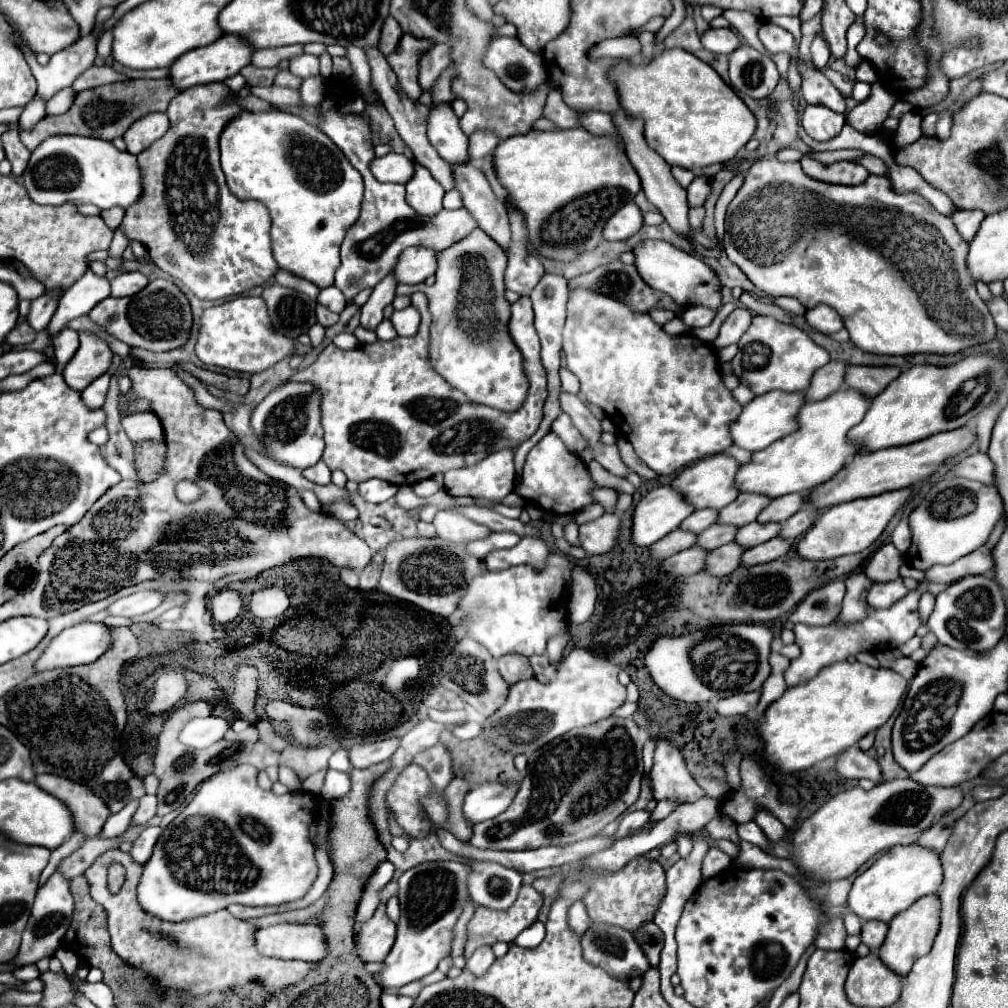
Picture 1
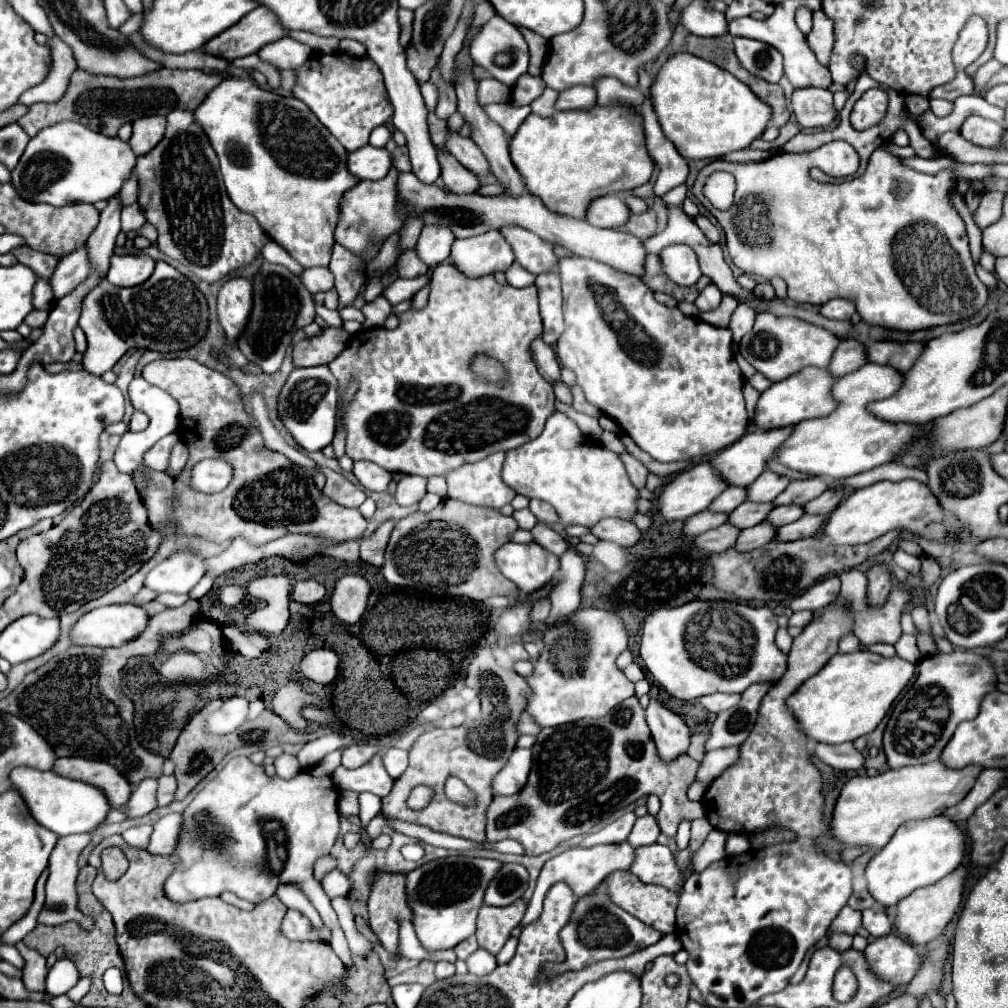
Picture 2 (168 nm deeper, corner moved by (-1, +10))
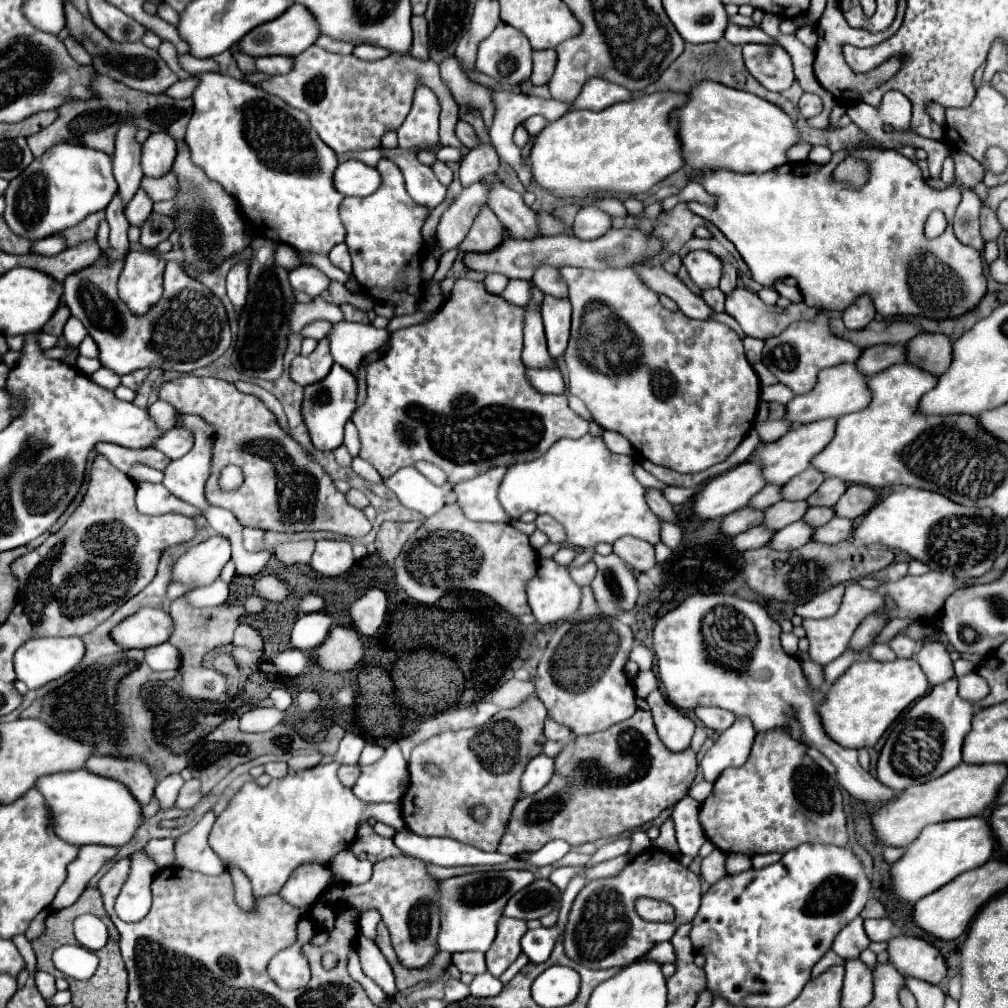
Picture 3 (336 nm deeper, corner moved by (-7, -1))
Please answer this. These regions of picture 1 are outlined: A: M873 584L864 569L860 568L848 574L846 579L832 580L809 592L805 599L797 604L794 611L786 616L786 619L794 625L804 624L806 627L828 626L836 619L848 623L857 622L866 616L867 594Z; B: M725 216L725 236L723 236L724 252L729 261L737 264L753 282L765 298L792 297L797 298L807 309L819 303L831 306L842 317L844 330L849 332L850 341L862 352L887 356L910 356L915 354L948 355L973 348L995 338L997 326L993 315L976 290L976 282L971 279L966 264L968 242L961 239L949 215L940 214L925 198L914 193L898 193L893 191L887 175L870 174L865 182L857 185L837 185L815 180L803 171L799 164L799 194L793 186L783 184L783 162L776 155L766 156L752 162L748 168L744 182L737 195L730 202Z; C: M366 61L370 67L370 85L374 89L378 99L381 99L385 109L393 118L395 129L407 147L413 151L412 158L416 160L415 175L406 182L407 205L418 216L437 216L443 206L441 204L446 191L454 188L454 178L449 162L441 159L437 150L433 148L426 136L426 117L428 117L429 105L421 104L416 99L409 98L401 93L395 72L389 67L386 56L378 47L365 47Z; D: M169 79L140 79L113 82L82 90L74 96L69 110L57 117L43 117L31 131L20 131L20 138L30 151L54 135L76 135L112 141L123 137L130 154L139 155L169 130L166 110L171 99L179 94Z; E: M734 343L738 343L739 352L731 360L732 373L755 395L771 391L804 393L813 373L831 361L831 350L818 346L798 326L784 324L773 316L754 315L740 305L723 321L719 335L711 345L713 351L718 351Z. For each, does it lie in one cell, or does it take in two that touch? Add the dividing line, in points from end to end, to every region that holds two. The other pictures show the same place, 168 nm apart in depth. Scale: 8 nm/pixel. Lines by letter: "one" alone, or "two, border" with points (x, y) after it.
A: two, border (844, 579), (845, 593), (841, 600), (838, 618)
B: one
C: two, border (416, 163), (418, 162), (422, 165), (445, 191)
D: two, border (165, 113), (163, 111), (153, 111), (144, 115), (137, 119), (124, 132), (123, 136)
E: two, border (753, 314), (749, 325), (740, 336), (738, 343)

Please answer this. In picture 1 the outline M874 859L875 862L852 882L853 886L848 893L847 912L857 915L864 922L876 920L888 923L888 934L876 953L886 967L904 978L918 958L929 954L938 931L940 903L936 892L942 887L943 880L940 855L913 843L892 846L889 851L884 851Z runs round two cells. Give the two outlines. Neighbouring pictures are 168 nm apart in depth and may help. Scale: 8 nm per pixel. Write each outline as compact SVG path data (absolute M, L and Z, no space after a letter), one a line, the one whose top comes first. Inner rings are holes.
M916 843L892 846L874 859L875 862L855 878L848 893L847 912L857 915L861 921L891 922L899 912L907 910L924 896L936 895L942 887L940 855Z
M937 895L924 896L888 922L888 934L876 953L885 966L903 978L921 956L929 954L938 931L940 903Z

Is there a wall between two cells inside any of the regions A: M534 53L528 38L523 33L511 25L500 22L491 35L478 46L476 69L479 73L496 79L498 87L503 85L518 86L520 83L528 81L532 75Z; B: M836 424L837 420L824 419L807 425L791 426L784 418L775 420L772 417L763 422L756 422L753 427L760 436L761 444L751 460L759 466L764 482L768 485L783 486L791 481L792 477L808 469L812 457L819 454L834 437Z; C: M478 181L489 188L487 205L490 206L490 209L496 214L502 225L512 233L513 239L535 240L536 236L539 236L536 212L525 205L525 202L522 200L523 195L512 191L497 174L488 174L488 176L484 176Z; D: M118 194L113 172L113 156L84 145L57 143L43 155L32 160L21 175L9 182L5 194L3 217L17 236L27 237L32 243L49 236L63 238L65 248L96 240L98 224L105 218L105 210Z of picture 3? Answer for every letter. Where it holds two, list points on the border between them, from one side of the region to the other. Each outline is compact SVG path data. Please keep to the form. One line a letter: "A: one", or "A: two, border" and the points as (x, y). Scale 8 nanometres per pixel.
A: one
B: two, border (791, 426), (778, 439), (761, 444)
C: one
D: two, border (104, 212), (91, 212), (77, 224), (56, 231), (53, 235)

